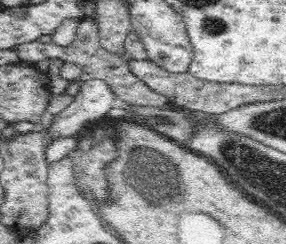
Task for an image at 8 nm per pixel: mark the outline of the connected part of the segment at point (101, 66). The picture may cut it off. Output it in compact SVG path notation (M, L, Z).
M83 19L79 23L79 28L70 45L62 45L64 52L63 60L72 62L85 72L90 73L92 77L105 81L110 90L115 93L119 101L133 103L133 105L153 105L154 107L165 107L170 98L150 89L141 79L138 79L129 68L128 58L119 53L112 53L105 47L102 47L98 37L98 28L90 19Z

